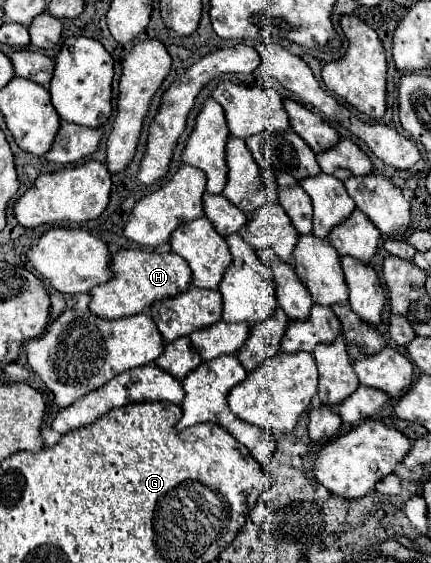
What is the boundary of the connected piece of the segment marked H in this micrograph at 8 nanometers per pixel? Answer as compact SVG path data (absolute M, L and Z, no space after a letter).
M123 249L111 257L115 277L91 291L89 309L107 321L139 315L161 299L185 293L191 285L191 271L187 261L177 253L155 253L147 249Z

